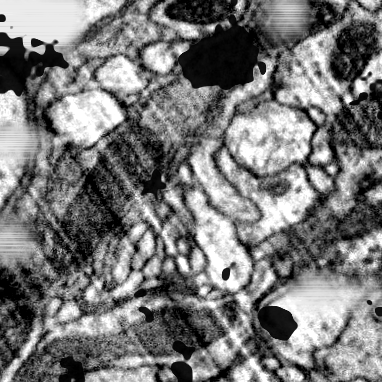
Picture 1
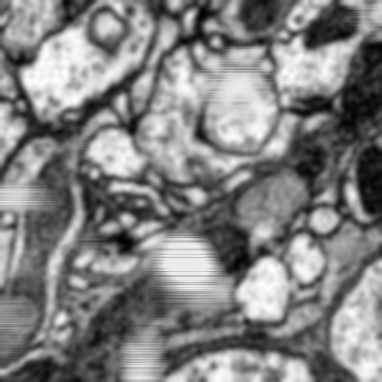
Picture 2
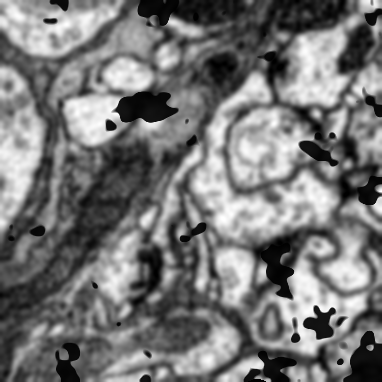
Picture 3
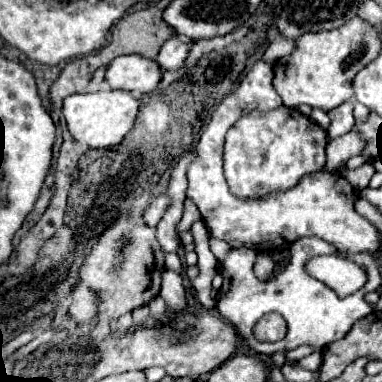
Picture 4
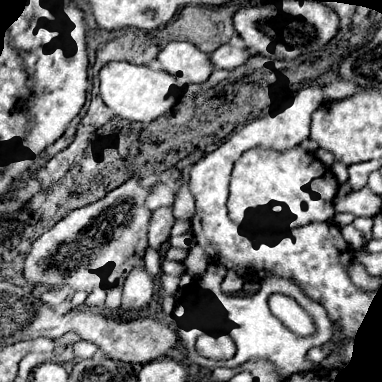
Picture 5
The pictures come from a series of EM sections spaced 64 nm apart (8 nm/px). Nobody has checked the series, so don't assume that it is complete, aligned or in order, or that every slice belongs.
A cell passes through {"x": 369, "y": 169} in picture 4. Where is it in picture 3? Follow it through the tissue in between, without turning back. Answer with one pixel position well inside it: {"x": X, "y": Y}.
{"x": 355, "y": 180}

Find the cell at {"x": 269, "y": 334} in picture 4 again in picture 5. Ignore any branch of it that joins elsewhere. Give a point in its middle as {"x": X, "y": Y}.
{"x": 217, "y": 346}

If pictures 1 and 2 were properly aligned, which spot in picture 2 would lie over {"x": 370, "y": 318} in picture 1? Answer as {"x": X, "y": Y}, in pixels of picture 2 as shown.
{"x": 67, "y": 10}

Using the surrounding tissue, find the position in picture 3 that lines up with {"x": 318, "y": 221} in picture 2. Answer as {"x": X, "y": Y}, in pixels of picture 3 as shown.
{"x": 159, "y": 63}

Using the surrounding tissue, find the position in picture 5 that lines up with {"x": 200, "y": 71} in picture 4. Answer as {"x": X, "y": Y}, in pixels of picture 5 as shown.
{"x": 242, "y": 82}

